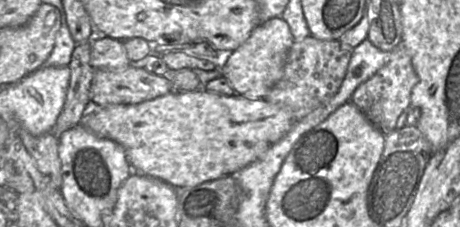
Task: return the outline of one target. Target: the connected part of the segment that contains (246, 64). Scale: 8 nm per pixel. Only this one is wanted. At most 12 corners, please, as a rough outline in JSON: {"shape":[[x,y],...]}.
{"shape":[[273,17],[224,57],[239,94],[265,99],[295,42]]}

